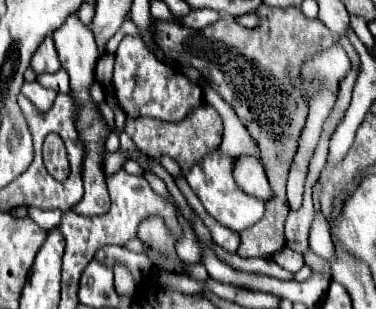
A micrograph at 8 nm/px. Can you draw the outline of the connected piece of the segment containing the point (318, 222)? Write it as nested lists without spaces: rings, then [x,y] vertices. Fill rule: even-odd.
[[[321,211],[314,216],[313,227],[311,227],[309,234],[309,247],[315,255],[319,255],[323,259],[333,257],[333,243],[329,237],[329,225],[327,225],[327,219],[323,217]]]

